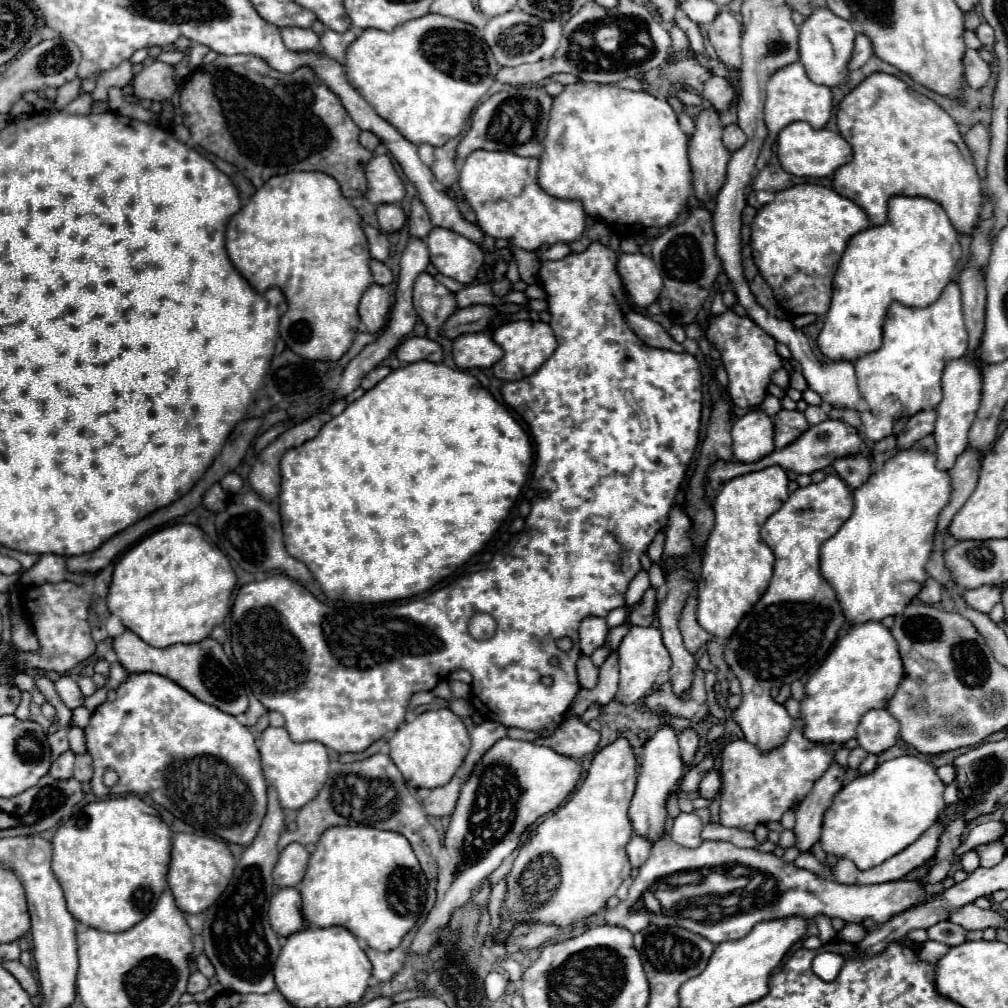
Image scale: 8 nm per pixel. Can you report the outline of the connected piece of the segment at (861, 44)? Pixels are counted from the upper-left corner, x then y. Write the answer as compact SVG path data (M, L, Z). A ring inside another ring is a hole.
M858 34L858 36L856 36L856 42L854 42L854 54L852 54L852 60L850 60L850 64L848 64L848 70L858 70L858 68L862 68L862 66L870 60L872 54L874 54L872 42L870 42L864 34Z

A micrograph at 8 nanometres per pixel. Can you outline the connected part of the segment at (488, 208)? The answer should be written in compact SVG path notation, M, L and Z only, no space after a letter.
M474 150L462 164L460 190L478 216L484 234L496 240L508 240L522 250L538 250L542 244L556 244L582 238L586 212L580 200L562 200L544 192L538 184L538 158L520 158L508 152Z

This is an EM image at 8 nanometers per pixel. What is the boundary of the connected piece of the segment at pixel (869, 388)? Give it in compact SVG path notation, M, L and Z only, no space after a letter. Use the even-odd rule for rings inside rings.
M950 282L944 288L942 296L926 308L908 308L908 306L902 306L902 304L894 302L888 308L888 314L886 314L886 320L884 320L884 344L882 344L882 348L858 358L856 364L854 364L860 394L870 408L870 412L862 414L864 436L872 442L878 442L878 440L892 434L894 420L910 418L916 412L936 408L942 400L940 378L942 378L944 366L954 358L962 358L966 352L968 352L968 332L966 332L966 326L964 326L960 288L958 288L956 282Z

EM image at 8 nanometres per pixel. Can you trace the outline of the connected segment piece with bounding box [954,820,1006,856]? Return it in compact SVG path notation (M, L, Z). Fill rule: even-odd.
M996 820L996 822L986 822L986 824L978 824L978 826L974 826L974 828L966 834L964 842L960 844L960 848L956 850L954 856L964 854L964 852L968 852L968 850L974 850L974 848L980 846L980 844L988 844L988 842L1000 840L1000 838L1004 836L1004 832L1006 832L1006 826L1004 826L1000 820Z

